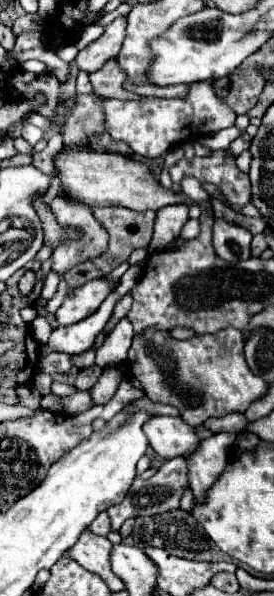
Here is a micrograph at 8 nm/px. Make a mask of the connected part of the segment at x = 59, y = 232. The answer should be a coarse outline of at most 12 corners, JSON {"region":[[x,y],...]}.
{"region":[[41,198],[35,212],[41,216],[45,246],[55,248],[77,240],[83,230],[61,226]]}

